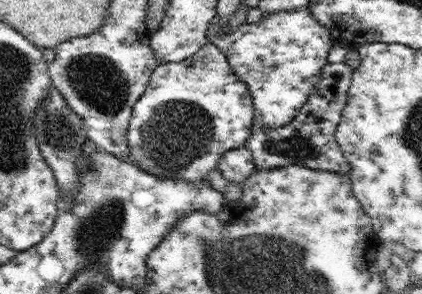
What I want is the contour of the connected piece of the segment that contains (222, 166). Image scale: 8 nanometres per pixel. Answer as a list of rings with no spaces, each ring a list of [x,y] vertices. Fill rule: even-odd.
[[[244,146],[224,153],[218,161],[217,169],[226,180],[241,184],[257,170],[257,167],[252,151]]]

